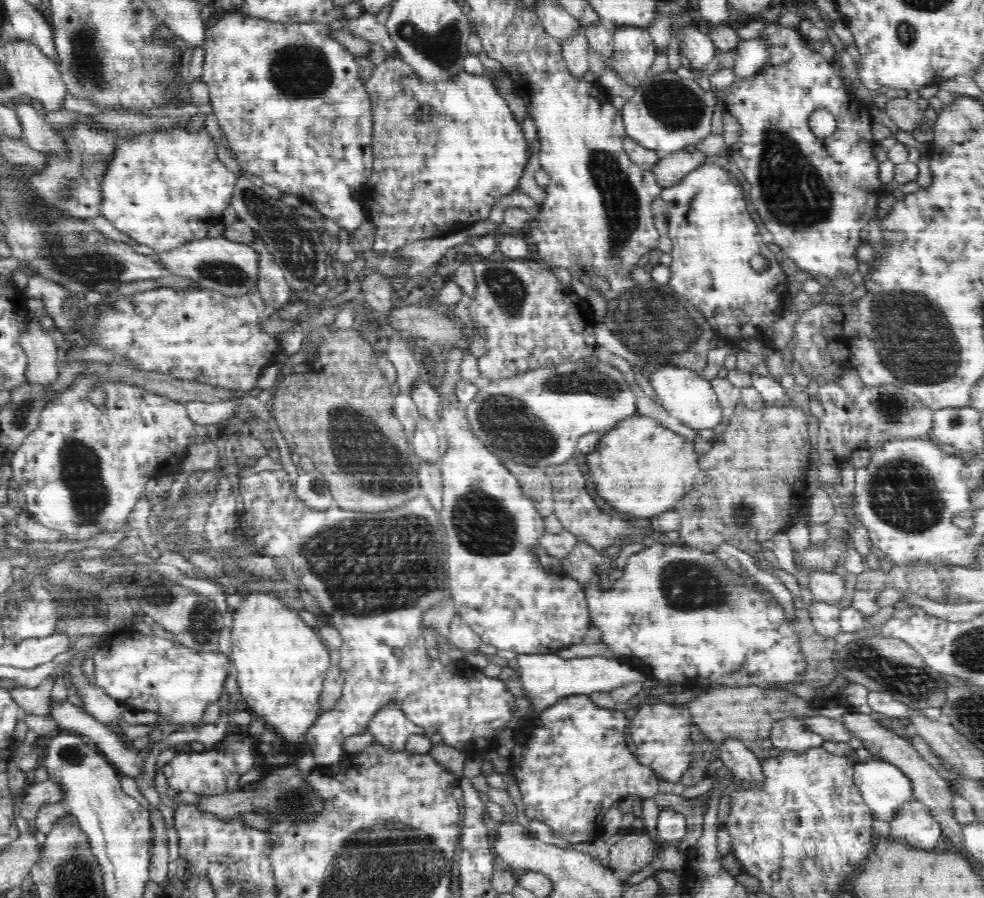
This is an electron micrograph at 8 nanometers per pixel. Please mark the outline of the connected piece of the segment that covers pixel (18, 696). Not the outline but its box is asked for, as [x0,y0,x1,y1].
[7,677,54,718]

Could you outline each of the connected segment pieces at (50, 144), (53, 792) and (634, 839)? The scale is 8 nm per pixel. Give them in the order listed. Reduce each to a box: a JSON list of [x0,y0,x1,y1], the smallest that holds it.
[[14,103,66,155],[16,780,63,821],[608,833,657,875]]

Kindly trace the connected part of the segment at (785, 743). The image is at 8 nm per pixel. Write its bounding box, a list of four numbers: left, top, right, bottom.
[769,717,825,753]

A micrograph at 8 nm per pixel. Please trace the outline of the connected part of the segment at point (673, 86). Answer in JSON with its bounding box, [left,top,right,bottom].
[620,70,718,155]

